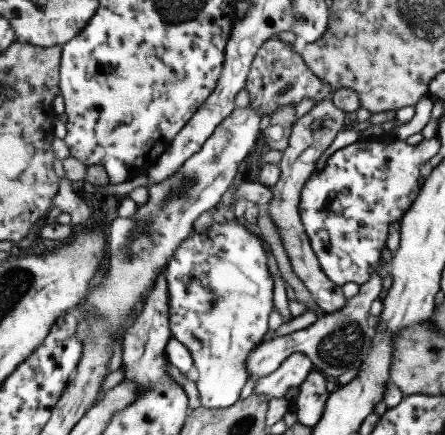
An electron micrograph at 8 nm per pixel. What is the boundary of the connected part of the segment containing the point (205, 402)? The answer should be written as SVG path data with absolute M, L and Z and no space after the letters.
M235 218L231 221L225 221L223 224L214 222L207 228L207 231L204 231L203 233L192 232L187 239L183 240L183 244L175 249L175 253L171 255L169 262L167 263L167 268L164 270L169 292L169 326L171 327L171 333L173 333L174 338L189 350L195 368L197 368L197 372L199 372L196 386L200 394L200 406L203 408L207 408L208 410L225 409L240 400L239 394L241 394L243 386L247 384L247 380L251 378L251 373L247 371L247 363L245 363L248 360L248 355L253 352L260 343L268 341L268 338L265 336L267 336L267 330L270 330L269 315L274 308L273 300L275 288L275 280L269 273L269 262L267 261L269 260L267 257L267 252L269 251L269 245L256 225L253 225L252 231L247 231L247 229L242 228L239 221Z

